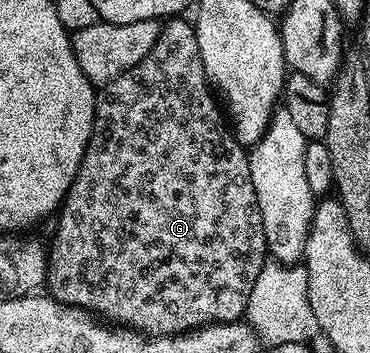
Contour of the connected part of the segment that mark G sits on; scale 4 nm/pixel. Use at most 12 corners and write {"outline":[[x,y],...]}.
{"outline":[[194,24],[97,92],[48,291],[144,335],[267,263]]}

